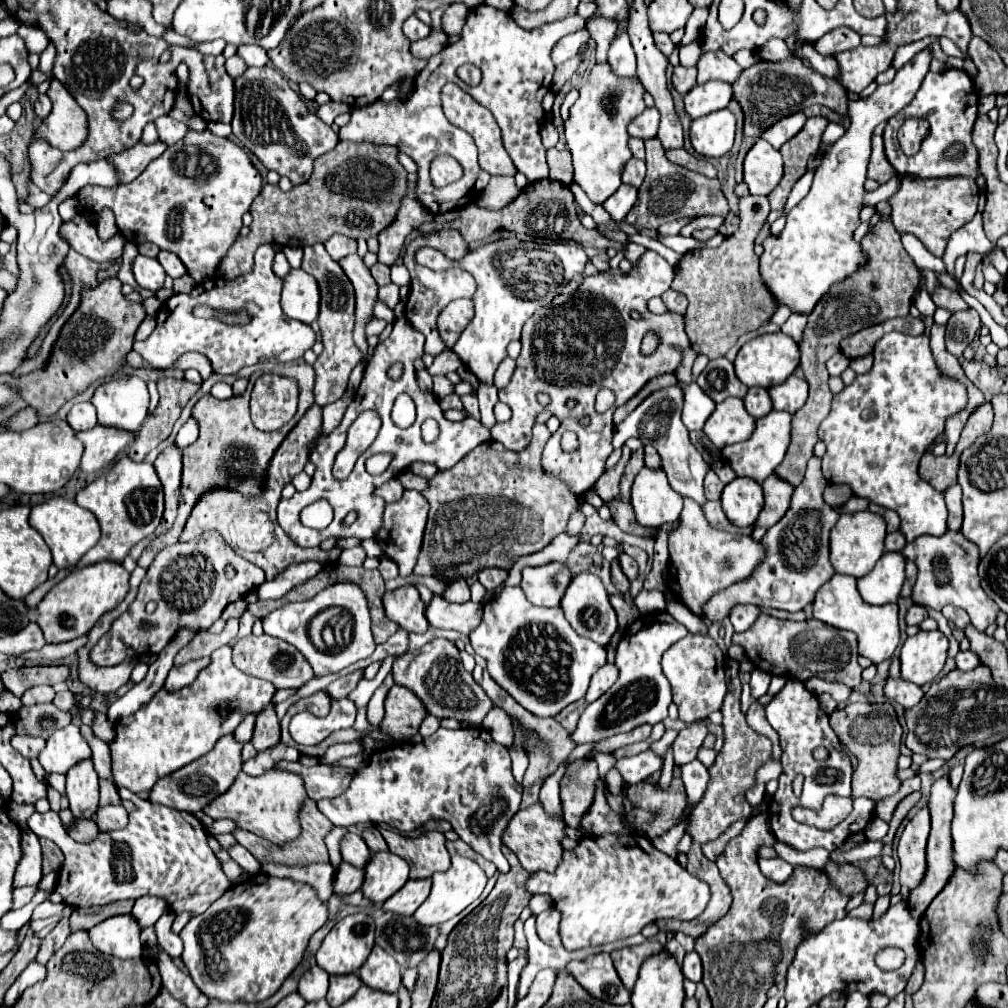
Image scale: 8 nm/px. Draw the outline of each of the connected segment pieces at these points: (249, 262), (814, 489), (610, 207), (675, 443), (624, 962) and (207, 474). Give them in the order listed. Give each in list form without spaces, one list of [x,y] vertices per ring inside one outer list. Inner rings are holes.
[[[341,140],[333,150],[319,156],[315,160],[313,174],[309,182],[295,186],[291,192],[281,192],[279,186],[265,184],[259,198],[251,206],[251,232],[245,238],[237,238],[235,246],[227,252],[223,262],[217,268],[217,276],[225,280],[233,280],[245,272],[253,270],[253,254],[257,246],[261,244],[281,244],[281,246],[309,246],[317,242],[327,242],[333,234],[343,234],[353,240],[359,238],[371,238],[379,236],[397,216],[397,210],[401,206],[401,200],[407,192],[407,170],[397,160],[397,150],[393,146],[367,146],[367,144],[355,144]]]
[[[811,456],[811,460],[807,462],[805,478],[793,492],[791,508],[775,526],[769,528],[769,532],[761,540],[763,546],[767,546],[767,558],[763,560],[763,566],[759,566],[759,570],[755,570],[755,574],[747,582],[731,586],[709,598],[709,602],[703,606],[701,618],[707,618],[711,622],[723,622],[729,616],[731,608],[737,604],[755,604],[761,608],[799,612],[813,602],[817,590],[835,574],[829,562],[827,546],[831,526],[835,526],[839,512],[825,504],[825,486],[827,480],[821,474],[821,458]]]
[[[621,186],[609,200],[603,202],[603,208],[617,222],[617,220],[623,220],[627,216],[631,206],[635,204],[635,198],[637,198],[637,190],[635,188]]]
[[[681,384],[667,386],[663,390],[657,390],[649,394],[619,426],[615,426],[613,432],[613,446],[621,448],[627,438],[635,436],[643,444],[651,444],[663,462],[663,470],[669,478],[669,484],[675,492],[681,496],[693,498],[699,504],[705,504],[705,494],[703,494],[703,478],[707,470],[711,468],[709,462],[703,460],[701,452],[691,444],[689,432],[681,422],[681,410],[683,410],[683,388]]]
[[[645,940],[643,944],[637,944],[637,946],[629,946],[629,948],[621,948],[621,950],[613,950],[611,952],[611,958],[613,958],[613,964],[615,964],[615,970],[619,974],[619,978],[623,980],[625,988],[631,990],[635,980],[637,980],[637,974],[639,974],[639,968],[643,964],[643,960],[655,952],[661,952],[663,946],[657,942],[657,940]]]
[[[293,364],[283,374],[297,378],[297,382],[301,386],[301,396],[299,396],[299,410],[297,410],[295,418],[277,432],[261,432],[253,426],[253,422],[249,418],[249,394],[251,394],[255,381],[263,375],[261,371],[256,371],[251,375],[247,392],[243,396],[233,396],[229,400],[217,400],[211,394],[205,394],[193,406],[193,418],[199,424],[199,438],[195,444],[191,444],[183,450],[181,500],[179,500],[179,508],[177,508],[177,518],[165,534],[153,538],[151,544],[143,550],[141,558],[137,560],[137,564],[141,568],[149,568],[149,564],[153,562],[153,558],[157,556],[159,550],[177,542],[177,538],[183,530],[183,524],[187,522],[187,514],[191,514],[191,506],[195,506],[195,498],[199,498],[199,494],[203,494],[203,490],[209,490],[211,486],[231,486],[231,490],[239,490],[243,494],[259,494],[261,492],[261,482],[263,482],[265,470],[267,470],[269,460],[273,458],[275,450],[279,448],[279,444],[283,442],[287,432],[305,414],[305,410],[309,410],[313,406],[313,392],[311,392],[313,384],[315,384],[313,366]]]

